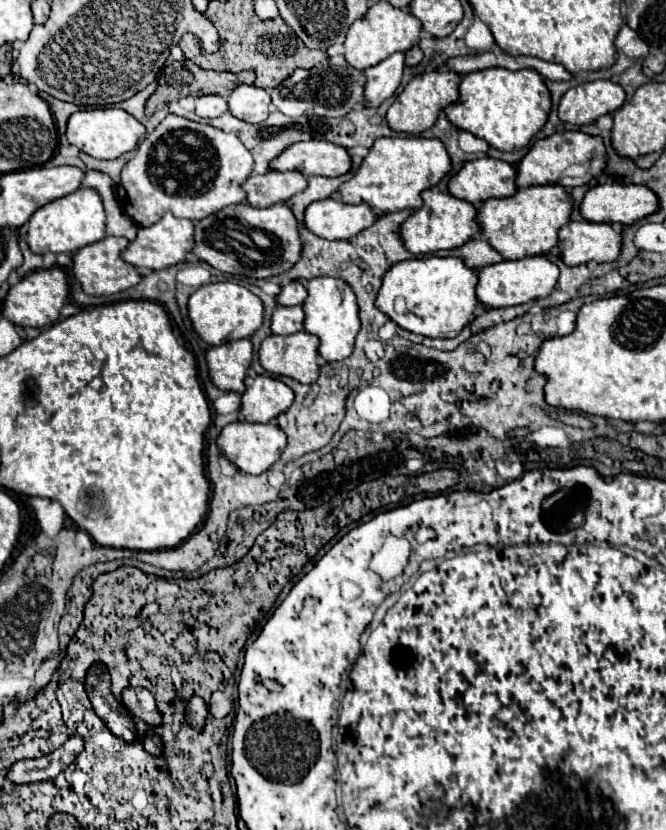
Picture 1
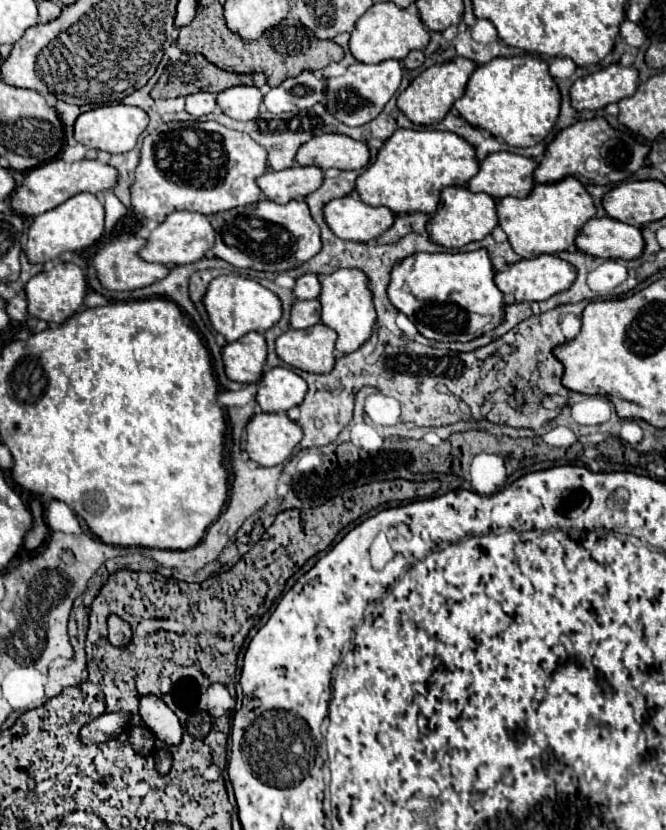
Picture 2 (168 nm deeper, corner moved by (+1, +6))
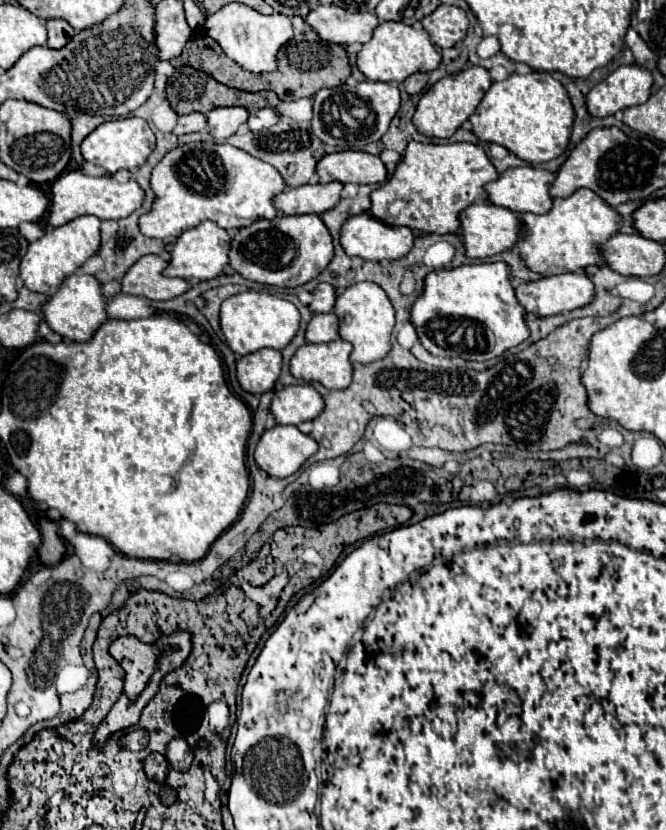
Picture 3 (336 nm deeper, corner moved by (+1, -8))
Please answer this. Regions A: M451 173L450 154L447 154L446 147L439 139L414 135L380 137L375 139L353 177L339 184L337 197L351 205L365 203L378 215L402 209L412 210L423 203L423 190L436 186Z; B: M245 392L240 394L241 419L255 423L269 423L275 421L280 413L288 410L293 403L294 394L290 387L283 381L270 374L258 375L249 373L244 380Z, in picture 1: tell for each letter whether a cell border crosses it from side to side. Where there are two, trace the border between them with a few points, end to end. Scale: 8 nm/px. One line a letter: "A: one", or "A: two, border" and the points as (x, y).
A: one
B: one

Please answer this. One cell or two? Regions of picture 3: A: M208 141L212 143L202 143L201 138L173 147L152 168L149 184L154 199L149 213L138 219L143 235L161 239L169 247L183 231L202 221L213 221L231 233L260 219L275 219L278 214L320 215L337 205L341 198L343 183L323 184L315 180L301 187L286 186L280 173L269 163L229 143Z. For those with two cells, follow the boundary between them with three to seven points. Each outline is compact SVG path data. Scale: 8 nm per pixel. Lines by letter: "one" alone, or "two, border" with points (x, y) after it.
A: two, border (287, 187), (272, 199), (272, 204), (279, 213)

